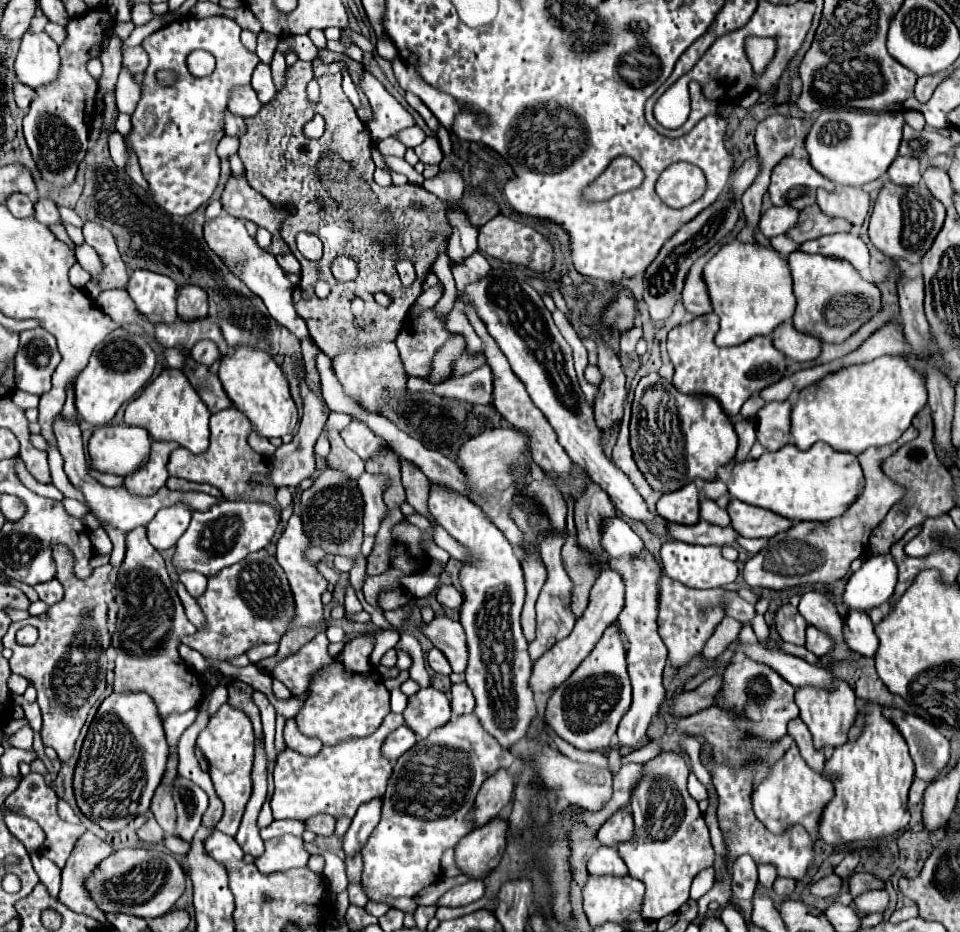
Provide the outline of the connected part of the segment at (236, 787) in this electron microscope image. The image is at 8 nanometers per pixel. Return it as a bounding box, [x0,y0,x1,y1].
[197,704,253,835]

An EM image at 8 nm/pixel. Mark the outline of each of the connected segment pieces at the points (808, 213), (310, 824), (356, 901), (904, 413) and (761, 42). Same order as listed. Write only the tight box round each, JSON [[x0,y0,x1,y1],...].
[[787,205,853,243],[305,815,335,835],[349,883,369,907],[791,355,927,455],[745,37,777,77]]

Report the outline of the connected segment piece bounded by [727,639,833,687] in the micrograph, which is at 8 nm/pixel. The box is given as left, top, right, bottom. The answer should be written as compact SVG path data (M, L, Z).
M739 639L733 641L727 649L735 651L735 653L745 653L749 659L771 667L793 687L803 687L803 685L831 687L833 675L827 669L811 665L811 663L807 663L795 655L787 655L779 649L769 649L767 645L761 645L761 643L741 643Z

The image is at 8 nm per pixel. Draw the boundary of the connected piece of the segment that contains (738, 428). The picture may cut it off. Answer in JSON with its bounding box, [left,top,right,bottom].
[733,421,755,463]

